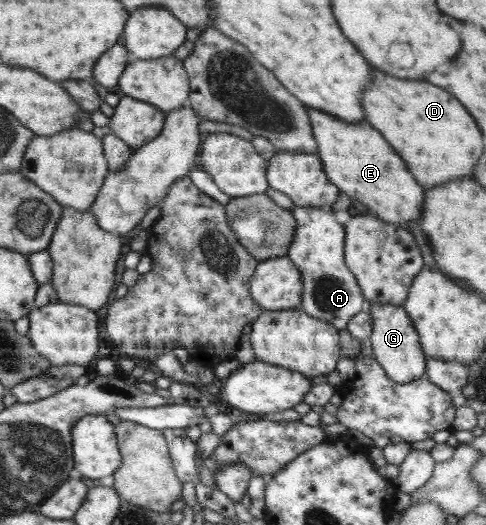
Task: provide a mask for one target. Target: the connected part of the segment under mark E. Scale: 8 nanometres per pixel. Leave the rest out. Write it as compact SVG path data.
M306 105L317 140L317 155L325 163L326 175L338 188L342 189L352 201L358 201L368 208L370 214L382 217L400 227L410 228L410 222L420 224L420 206L424 198L422 186L406 170L402 158L392 150L392 146L374 130L366 120L350 123L330 113Z

